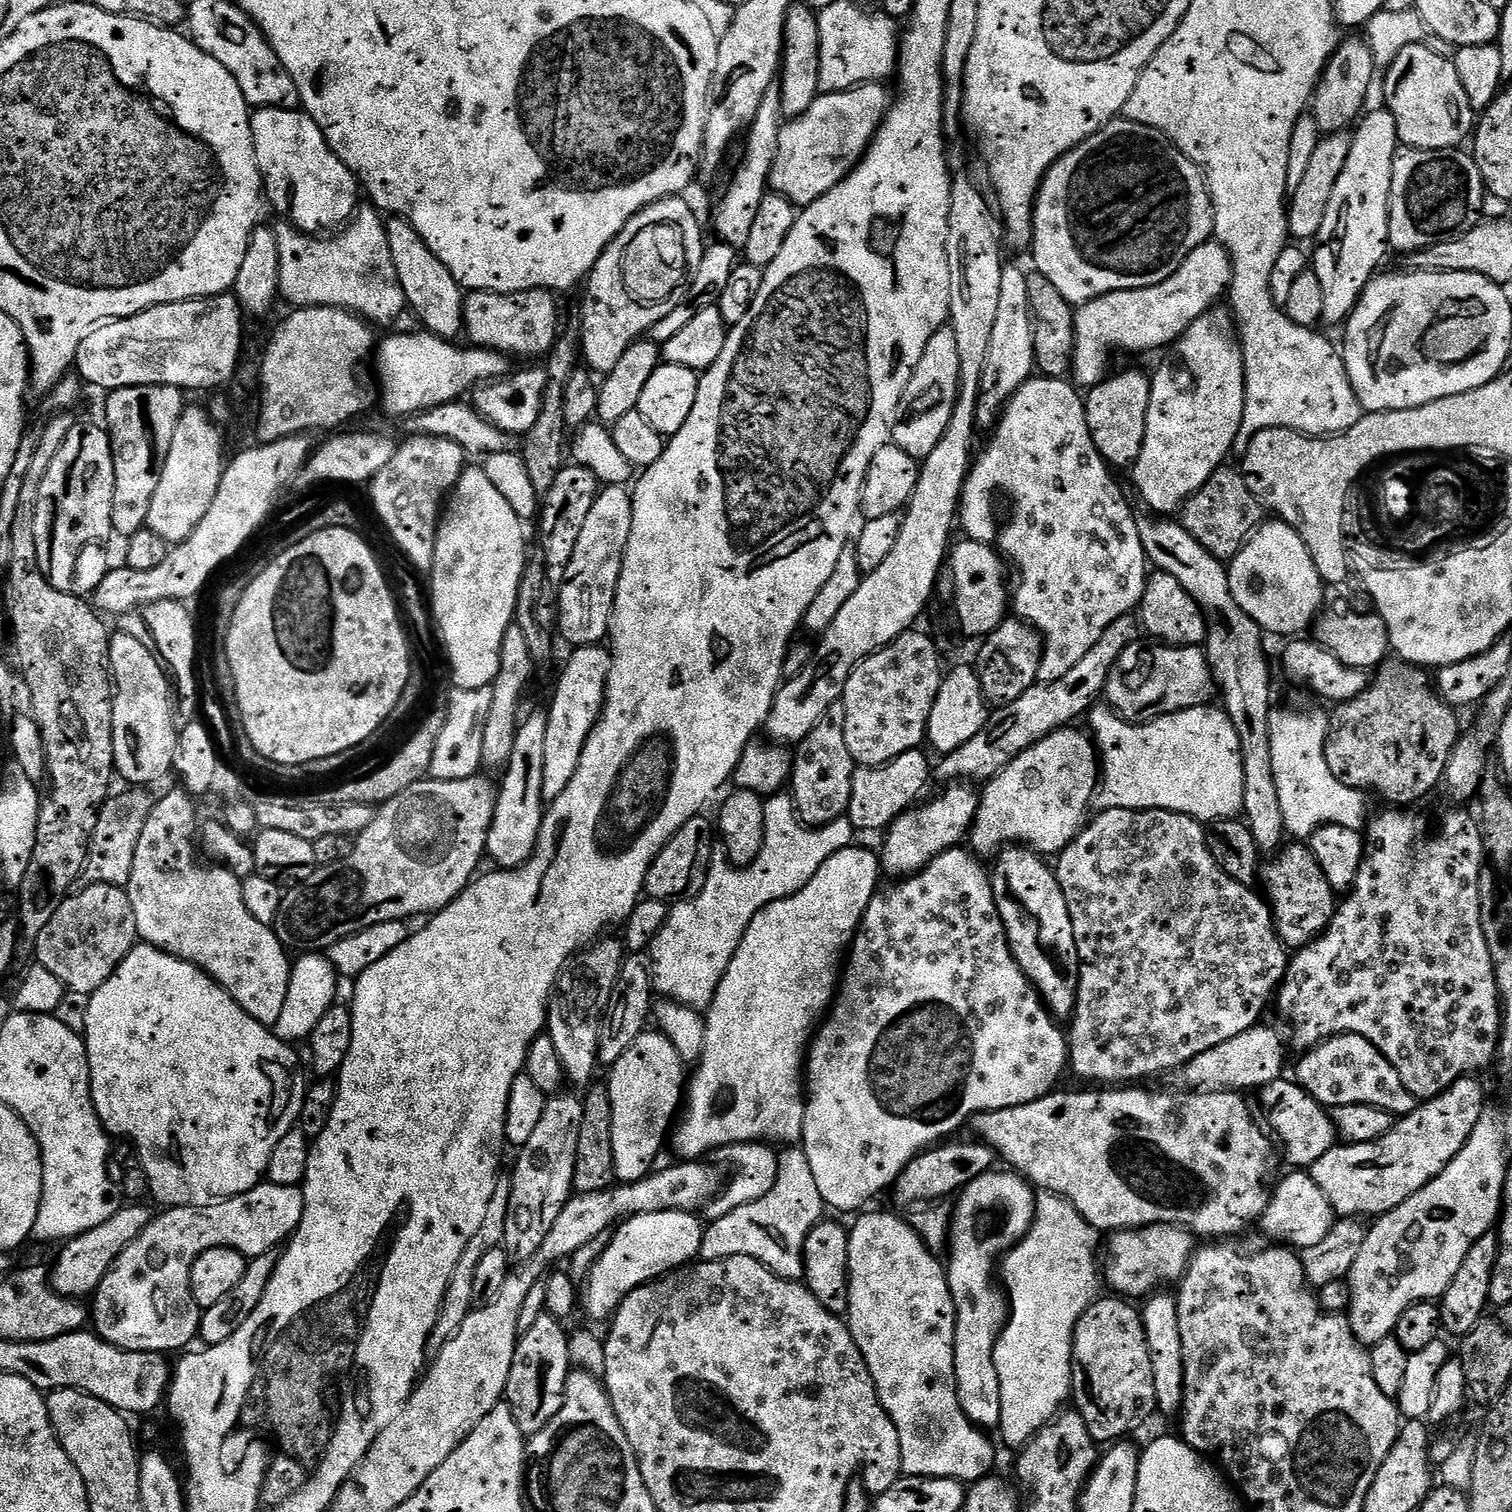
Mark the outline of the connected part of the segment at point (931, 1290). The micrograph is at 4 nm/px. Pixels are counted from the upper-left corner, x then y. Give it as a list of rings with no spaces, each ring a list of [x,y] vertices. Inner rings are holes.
[[[865,1211],[855,1217],[856,1225],[851,1225],[848,1241],[850,1242],[850,1258],[848,1259],[848,1310],[846,1323],[858,1350],[862,1350],[862,1358],[870,1370],[870,1378],[874,1378],[874,1386],[878,1390],[878,1398],[882,1406],[890,1414],[900,1439],[900,1470],[905,1476],[929,1476],[930,1478],[954,1478],[961,1482],[975,1482],[993,1471],[992,1463],[996,1460],[996,1448],[987,1431],[981,1430],[968,1421],[958,1400],[956,1375],[954,1374],[954,1330],[956,1329],[956,1307],[950,1294],[948,1273],[937,1253],[924,1243],[924,1239],[916,1233],[915,1227],[908,1224],[900,1216],[891,1216],[888,1212]]]

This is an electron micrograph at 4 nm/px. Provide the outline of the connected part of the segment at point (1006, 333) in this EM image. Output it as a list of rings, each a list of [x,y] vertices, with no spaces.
[[[1012,262],[1005,263],[1002,270],[1002,287],[998,297],[998,314],[994,321],[994,331],[990,333],[990,351],[986,353],[983,367],[980,397],[976,403],[976,426],[980,430],[991,430],[1004,413],[1004,405],[1022,387],[1033,379],[1037,371],[1035,360],[1034,319],[1027,286],[1028,272]]]

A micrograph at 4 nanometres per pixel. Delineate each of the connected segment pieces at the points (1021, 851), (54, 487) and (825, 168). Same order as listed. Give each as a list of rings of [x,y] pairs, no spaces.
[[[1009,845],[1000,855],[995,857],[993,867],[990,872],[992,881],[992,893],[994,894],[994,902],[998,906],[998,914],[1004,923],[1004,929],[1008,935],[1008,945],[1012,951],[1012,956],[1018,962],[1018,966],[1026,974],[1026,978],[1036,988],[1036,993],[1040,999],[1044,1001],[1044,1007],[1052,1013],[1053,1017],[1060,1022],[1071,1021],[1073,1014],[1076,1012],[1076,1003],[1078,1002],[1078,982],[1080,981],[1080,959],[1078,958],[1078,946],[1074,942],[1074,926],[1070,922],[1070,910],[1066,906],[1066,898],[1062,894],[1062,886],[1058,882],[1055,871],[1050,867],[1049,861],[1045,857],[1037,856],[1031,849],[1025,848],[1023,845]]]
[[[78,422],[72,427],[62,450],[54,454],[54,462],[50,462],[46,478],[42,478],[42,490],[38,490],[38,510],[34,518],[34,539],[38,545],[38,566],[42,566],[42,574],[46,574],[54,590],[82,597],[95,593],[102,578],[110,571],[107,554],[96,547],[114,536],[110,522],[110,506],[114,506],[112,443],[107,431],[97,424]]]
[[[877,82],[848,92],[826,92],[817,96],[810,110],[791,117],[780,129],[771,187],[797,206],[813,204],[822,194],[834,190],[856,169],[888,115],[890,95],[884,87]]]

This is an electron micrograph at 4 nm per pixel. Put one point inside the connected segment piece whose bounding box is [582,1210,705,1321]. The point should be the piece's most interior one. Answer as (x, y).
(647, 1246)

